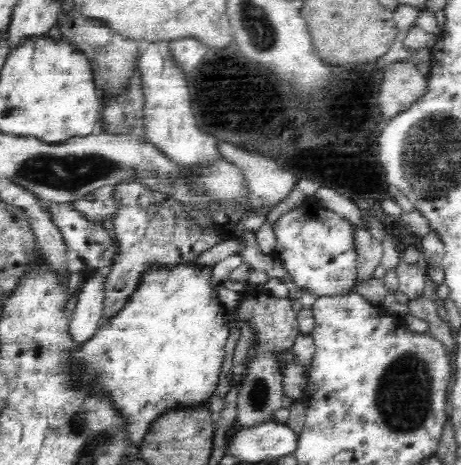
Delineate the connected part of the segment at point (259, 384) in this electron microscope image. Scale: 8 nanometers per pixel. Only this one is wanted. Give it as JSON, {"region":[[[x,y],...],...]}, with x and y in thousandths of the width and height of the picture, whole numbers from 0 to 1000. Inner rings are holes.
{"region":[[[542,615],[521,634],[516,656],[490,669],[490,686],[497,716],[512,716],[525,703],[538,703],[547,712],[529,781],[534,802],[516,841],[510,905],[512,914],[534,918],[577,903],[592,905],[594,884],[612,877],[610,858],[616,847],[612,811],[620,789],[616,772],[636,753],[651,710],[644,673],[638,671],[627,639],[597,639],[573,619]]]}

